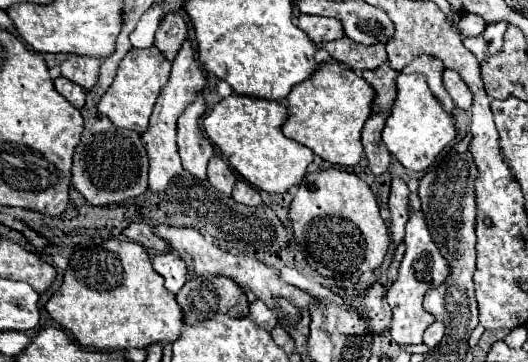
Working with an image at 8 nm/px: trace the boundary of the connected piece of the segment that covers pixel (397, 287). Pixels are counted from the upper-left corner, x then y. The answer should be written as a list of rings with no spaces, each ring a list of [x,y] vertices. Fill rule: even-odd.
[[[411,208],[411,218],[407,222],[407,234],[405,234],[405,246],[407,246],[407,252],[405,252],[403,262],[399,266],[399,278],[391,284],[391,288],[387,292],[387,302],[393,310],[391,336],[399,346],[423,344],[423,332],[429,328],[431,322],[435,322],[433,314],[429,314],[423,308],[423,296],[427,290],[443,284],[447,274],[451,272],[447,260],[439,254],[437,246],[431,240],[431,234],[427,230],[427,224],[425,224],[421,210]]]

